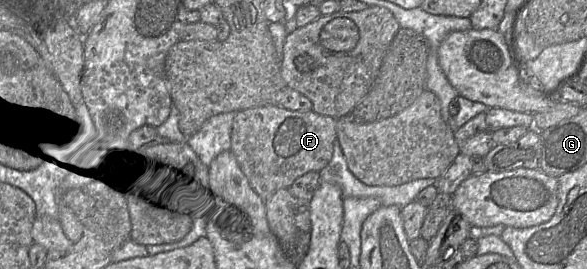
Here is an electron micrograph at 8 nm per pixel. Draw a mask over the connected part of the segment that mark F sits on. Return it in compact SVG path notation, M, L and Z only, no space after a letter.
M266 105L236 112L230 139L230 152L235 156L252 189L265 201L277 190L288 189L298 177L308 172L320 172L329 164L337 139L337 119L314 111L291 111L277 105Z

